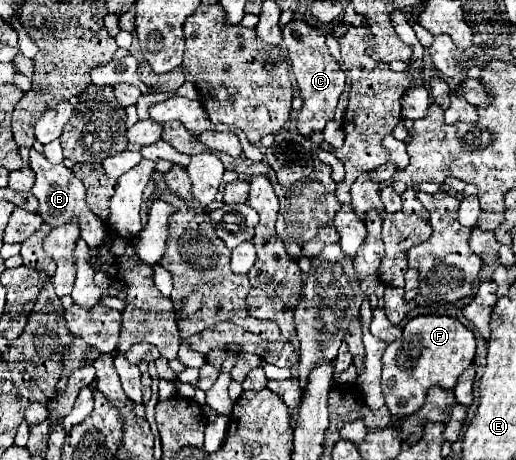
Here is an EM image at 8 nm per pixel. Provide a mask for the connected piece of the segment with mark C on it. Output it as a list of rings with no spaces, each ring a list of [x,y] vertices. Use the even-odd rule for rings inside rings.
[[[291,20],[283,28],[283,44],[289,50],[293,74],[303,98],[303,108],[299,112],[297,128],[305,138],[309,138],[311,132],[323,132],[325,124],[333,120],[333,112],[337,108],[339,96],[345,86],[345,74],[339,70],[337,60],[329,54],[323,32],[309,26],[305,20]]]

